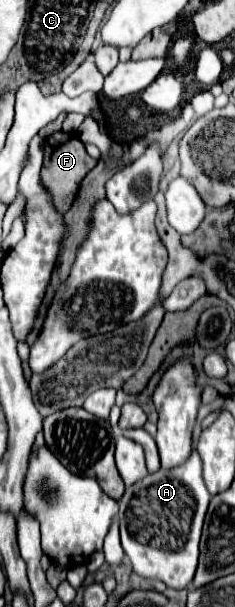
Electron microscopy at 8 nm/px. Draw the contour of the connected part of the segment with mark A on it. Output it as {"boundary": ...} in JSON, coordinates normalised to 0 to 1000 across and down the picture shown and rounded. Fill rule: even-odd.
{"boundary":[[[830,735],[770,768],[719,774],[685,771],[532,804],[532,814],[506,824],[506,870],[515,900],[566,939],[609,952],[702,959],[736,972],[796,969],[838,939],[855,867],[889,824],[898,814],[872,804],[855,755]]]}

